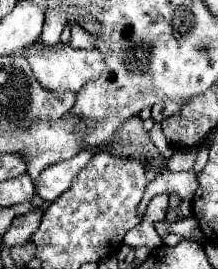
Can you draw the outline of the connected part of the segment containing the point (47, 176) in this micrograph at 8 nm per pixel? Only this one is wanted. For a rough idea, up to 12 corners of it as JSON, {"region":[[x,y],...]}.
{"region":[[84,149],[68,161],[46,167],[36,193],[54,201],[92,159]]}

